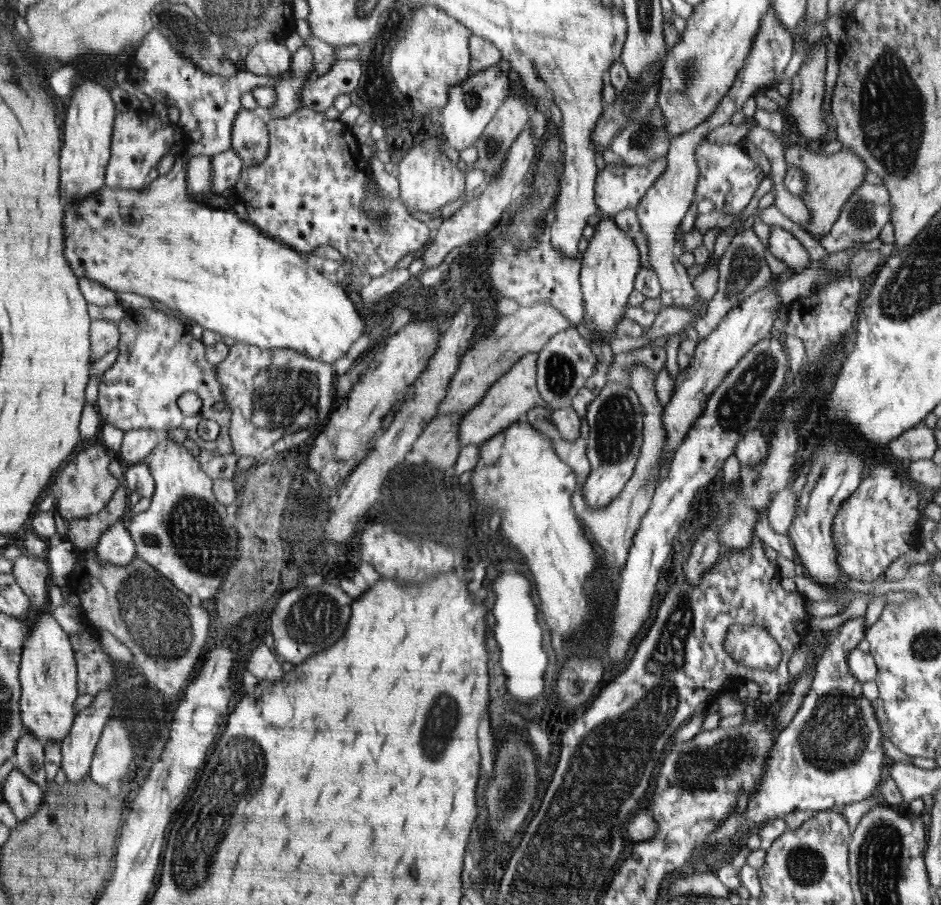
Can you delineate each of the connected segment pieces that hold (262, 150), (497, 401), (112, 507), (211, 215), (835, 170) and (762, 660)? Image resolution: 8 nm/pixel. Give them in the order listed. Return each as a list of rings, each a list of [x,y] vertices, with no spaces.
[[[242,107],[232,125],[231,142],[244,167],[259,165],[269,148],[269,133],[264,120]]]
[[[530,353],[518,359],[510,370],[489,388],[481,402],[461,416],[457,436],[461,446],[472,448],[485,443],[495,434],[503,432],[506,427],[522,419],[531,408],[543,404],[537,387],[537,359],[538,353]]]
[[[123,485],[114,490],[108,504],[97,513],[78,519],[69,519],[68,540],[78,550],[97,548],[100,536],[126,512],[126,501],[130,492]]]
[[[188,153],[176,154],[172,169],[140,190],[104,186],[83,198],[84,201],[63,206],[63,251],[77,278],[95,280],[115,293],[135,292],[155,298],[206,330],[258,348],[292,348],[328,364],[343,359],[364,328],[364,318],[358,314],[348,292],[318,269],[312,270],[300,251],[274,242],[274,237],[262,236],[258,227],[254,232],[255,226],[240,220],[233,210],[223,211],[191,200],[188,193],[194,192],[187,188],[187,164],[191,157]]]
[[[787,145],[784,155],[788,167],[798,167],[806,173],[807,185],[800,197],[810,212],[811,225],[803,228],[819,242],[819,238],[828,234],[832,225],[838,221],[838,216],[850,195],[865,182],[864,175],[868,168],[858,155],[844,147],[840,152],[824,155],[796,145]]]
[[[733,626],[723,644],[734,660],[750,668],[774,671],[783,661],[776,639],[758,626]]]

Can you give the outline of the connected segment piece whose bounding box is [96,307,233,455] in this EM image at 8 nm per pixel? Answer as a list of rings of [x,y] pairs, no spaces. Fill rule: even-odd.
[[[125,309],[124,317],[118,322],[120,333],[118,358],[102,375],[97,393],[97,411],[103,424],[110,424],[124,432],[129,430],[154,430],[162,435],[170,429],[184,428],[187,438],[196,442],[201,450],[217,454],[233,452],[229,435],[232,423],[230,407],[221,412],[212,409],[215,402],[225,402],[221,384],[217,379],[217,365],[204,358],[204,344],[196,340],[182,321],[172,318],[160,309]],[[186,392],[198,394],[202,408],[192,416],[184,416],[178,408],[178,398]],[[202,420],[215,420],[220,426],[214,441],[204,441],[196,429]]]

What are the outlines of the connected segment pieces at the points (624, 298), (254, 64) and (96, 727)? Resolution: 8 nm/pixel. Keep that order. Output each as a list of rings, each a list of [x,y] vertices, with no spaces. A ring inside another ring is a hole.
[[[601,218],[595,226],[595,233],[590,238],[586,251],[580,255],[581,271],[579,284],[583,292],[585,306],[584,324],[593,335],[606,338],[612,342],[614,324],[624,317],[629,304],[629,296],[635,289],[633,282],[641,270],[640,252],[634,239],[621,230],[613,218]]]
[[[265,40],[249,50],[241,67],[256,76],[282,76],[291,69],[291,53],[284,42]]]
[[[108,689],[98,692],[92,703],[78,712],[69,736],[60,744],[61,768],[70,784],[77,784],[89,774],[101,732],[111,718],[113,696]]]

